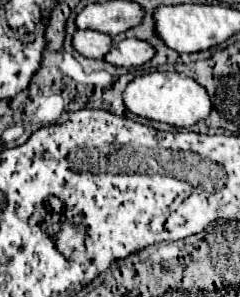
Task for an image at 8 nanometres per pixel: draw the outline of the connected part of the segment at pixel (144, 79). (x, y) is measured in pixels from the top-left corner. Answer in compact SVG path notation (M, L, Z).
M151 72L137 76L123 92L125 106L143 118L167 122L177 128L189 128L211 114L211 98L207 90L193 78L181 76L177 72Z

